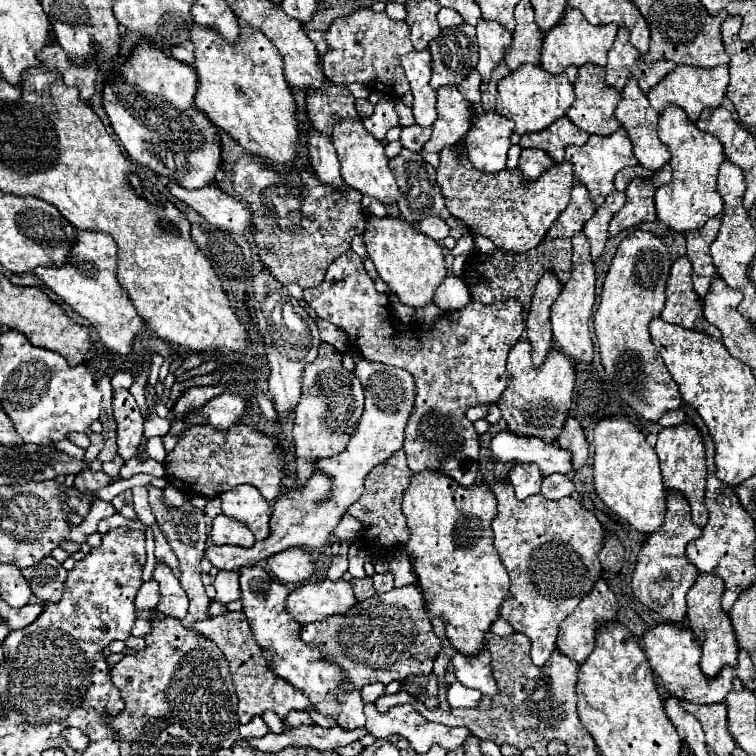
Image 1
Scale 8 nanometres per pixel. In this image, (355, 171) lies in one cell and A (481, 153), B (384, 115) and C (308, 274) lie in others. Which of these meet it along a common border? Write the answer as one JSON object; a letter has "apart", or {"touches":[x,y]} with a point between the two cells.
{"A":"apart","B":{"touches":[369,132]},"C":{"touches":[354,188]}}

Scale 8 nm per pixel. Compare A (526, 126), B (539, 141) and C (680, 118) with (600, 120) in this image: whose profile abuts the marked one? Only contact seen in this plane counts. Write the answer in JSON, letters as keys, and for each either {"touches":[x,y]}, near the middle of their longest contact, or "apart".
{"A":{"touches":[573,100]},"B":{"touches":[577,125]},"C":"apart"}

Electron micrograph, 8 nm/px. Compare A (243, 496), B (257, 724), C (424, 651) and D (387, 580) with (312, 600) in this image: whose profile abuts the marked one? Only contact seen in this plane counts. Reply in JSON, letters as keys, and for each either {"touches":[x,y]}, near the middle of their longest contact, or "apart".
{"A":"apart","B":"apart","C":{"touches":[331,616]},"D":"apart"}

